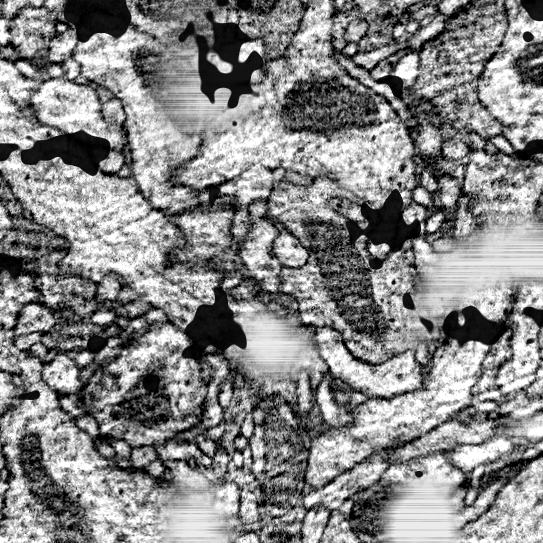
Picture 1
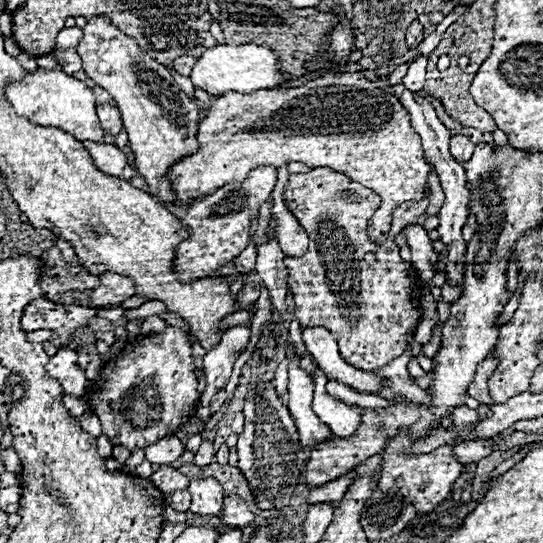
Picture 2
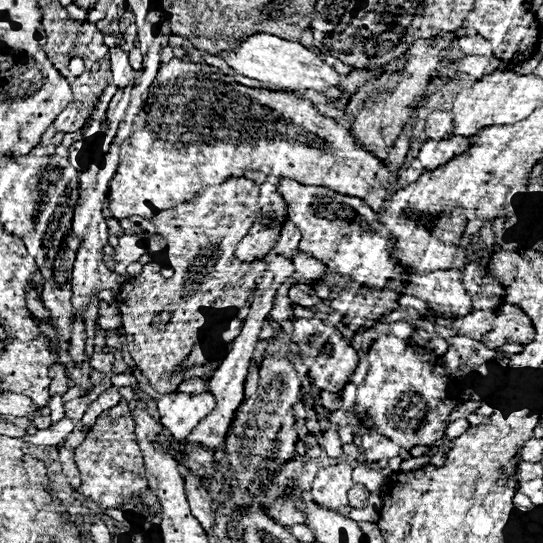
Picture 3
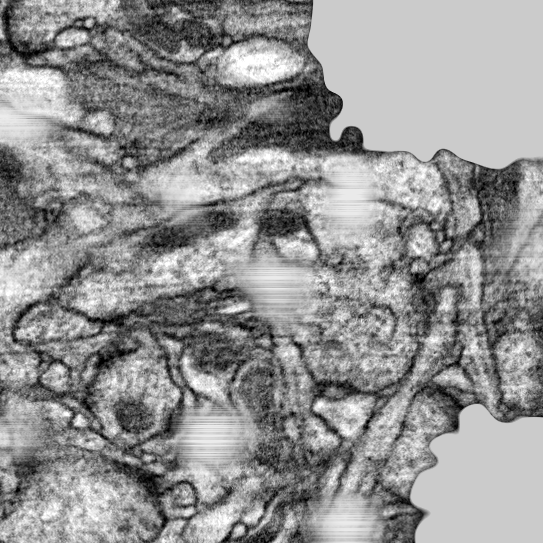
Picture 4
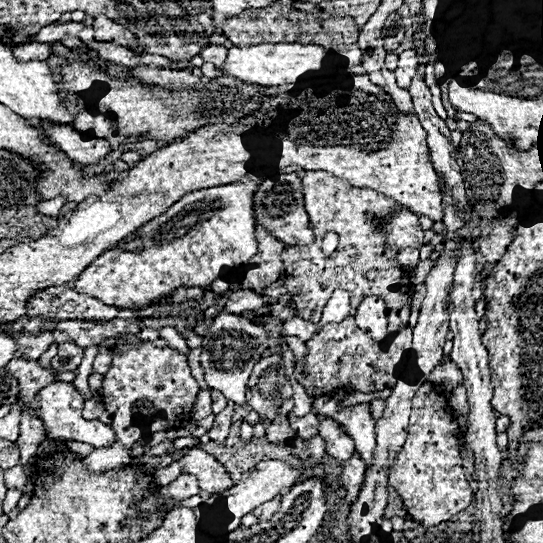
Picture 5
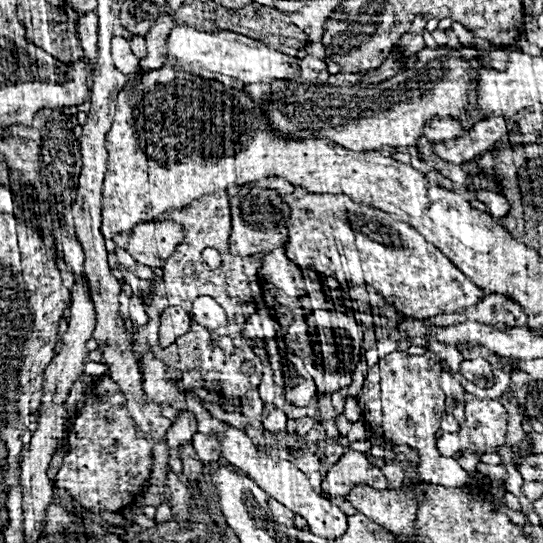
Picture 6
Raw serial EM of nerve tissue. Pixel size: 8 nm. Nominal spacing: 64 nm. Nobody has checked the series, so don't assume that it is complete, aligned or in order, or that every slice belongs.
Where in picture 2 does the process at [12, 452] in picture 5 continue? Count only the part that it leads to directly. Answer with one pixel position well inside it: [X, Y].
[6, 479]

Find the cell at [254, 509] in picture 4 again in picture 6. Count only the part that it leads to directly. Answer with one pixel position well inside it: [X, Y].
[285, 517]

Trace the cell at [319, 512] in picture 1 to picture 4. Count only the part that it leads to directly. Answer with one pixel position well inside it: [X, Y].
[327, 486]

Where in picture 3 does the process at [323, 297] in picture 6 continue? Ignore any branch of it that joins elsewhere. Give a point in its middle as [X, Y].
[302, 294]

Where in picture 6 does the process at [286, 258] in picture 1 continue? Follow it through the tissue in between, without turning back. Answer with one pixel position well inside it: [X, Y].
[260, 219]

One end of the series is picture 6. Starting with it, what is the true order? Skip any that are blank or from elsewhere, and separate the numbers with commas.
6, 5, 4, 3, 2, 1

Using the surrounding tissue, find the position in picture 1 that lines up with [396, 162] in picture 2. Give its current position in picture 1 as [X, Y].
[391, 170]

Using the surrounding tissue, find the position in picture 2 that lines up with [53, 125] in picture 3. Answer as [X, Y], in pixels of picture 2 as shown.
[488, 118]

